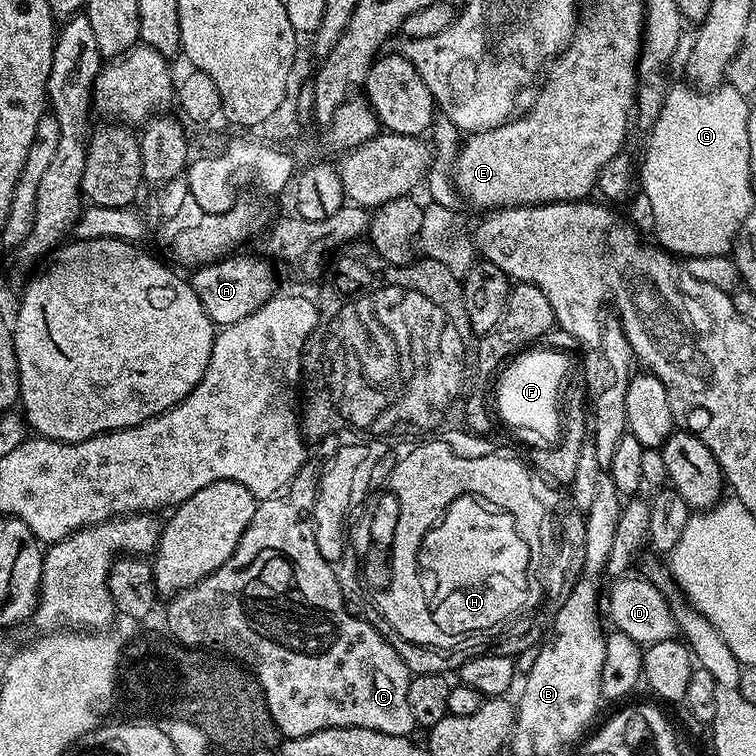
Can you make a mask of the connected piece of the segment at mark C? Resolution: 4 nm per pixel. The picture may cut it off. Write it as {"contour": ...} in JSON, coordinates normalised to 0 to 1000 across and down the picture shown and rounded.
{"contour":[[[392,643],[382,644],[378,655],[386,661],[374,661],[374,655],[370,653],[345,660],[331,685],[331,696],[325,696],[310,733],[304,733],[304,738],[298,746],[288,749],[288,754],[283,754],[278,762],[263,767],[255,778],[233,784],[221,795],[224,831],[221,835],[225,837],[226,845],[231,847],[234,852],[247,852],[251,857],[290,860],[292,864],[311,870],[319,880],[327,881],[347,907],[360,954],[370,964],[372,975],[393,979],[433,963],[483,963],[484,966],[500,966],[505,971],[516,971],[517,974],[544,975],[545,967],[552,967],[553,959],[548,944],[542,944],[542,929],[540,927],[542,890],[537,876],[532,876],[521,853],[515,851],[515,847],[493,825],[488,824],[485,819],[478,817],[475,820],[474,816],[464,815],[455,806],[454,787],[439,788],[439,780],[442,782],[440,747],[421,733],[421,717],[415,712],[415,701],[413,700],[415,688],[409,673],[415,665],[414,657],[411,655],[397,656]]]}

